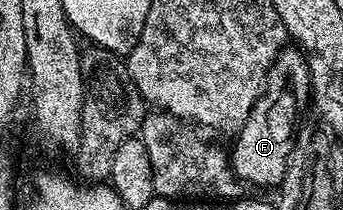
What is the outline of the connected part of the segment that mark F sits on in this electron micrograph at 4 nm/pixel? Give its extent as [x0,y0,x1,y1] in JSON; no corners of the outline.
[228,47,311,185]

